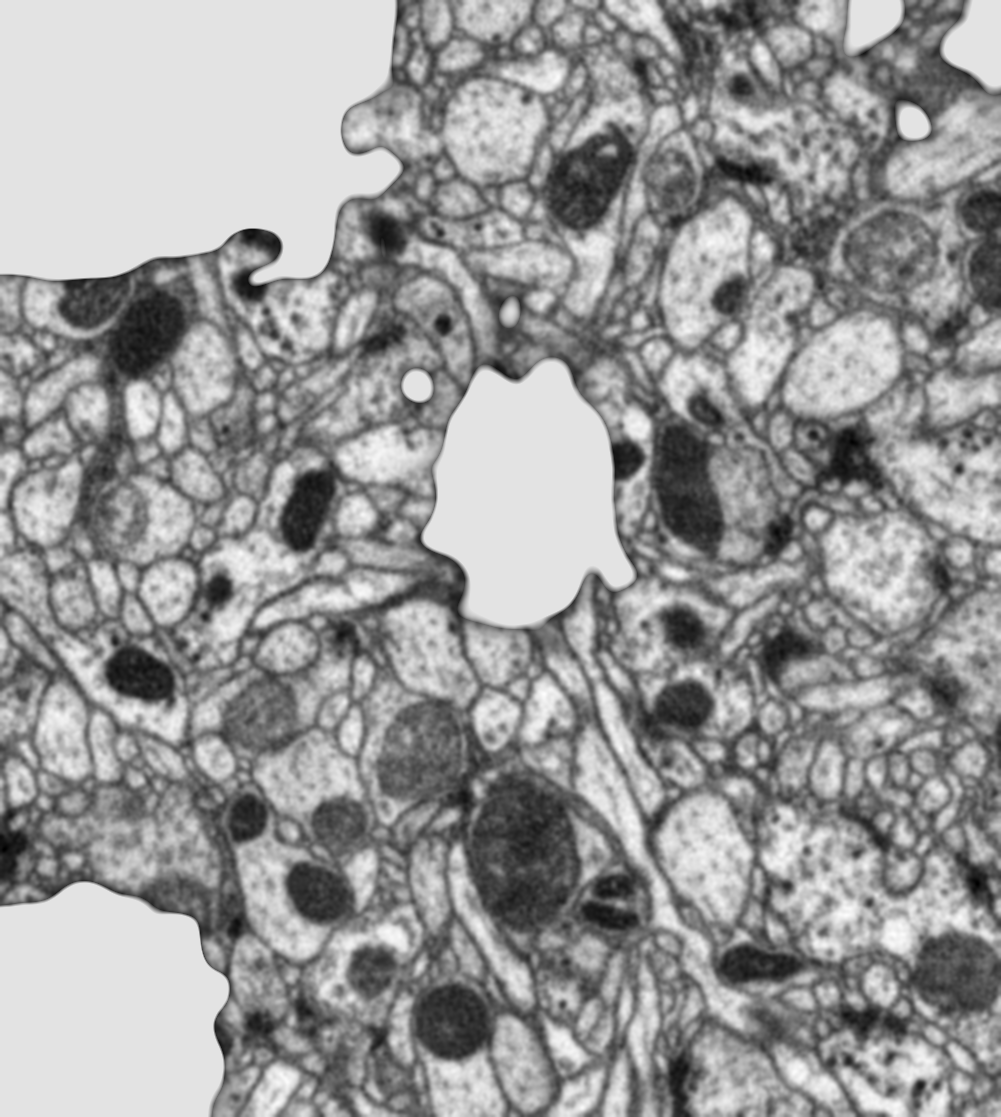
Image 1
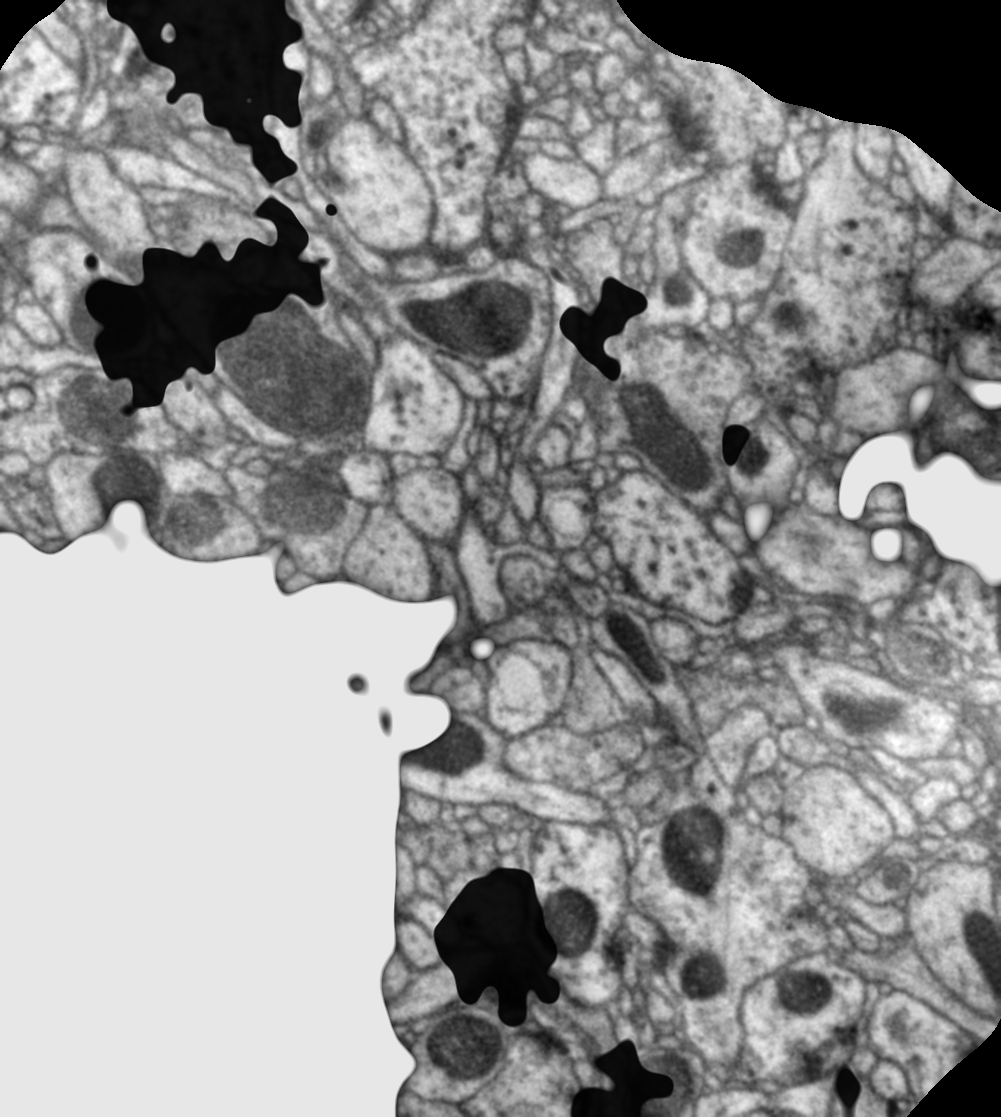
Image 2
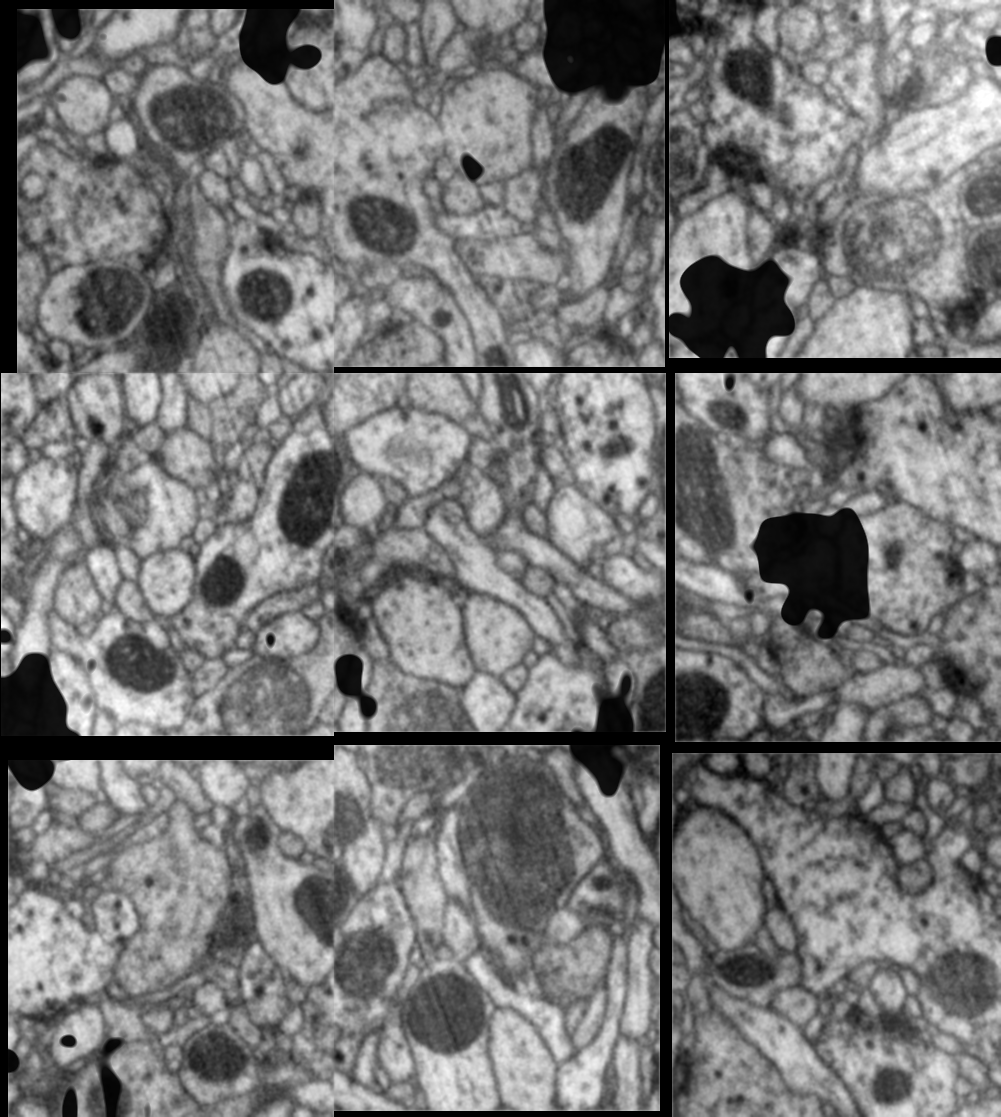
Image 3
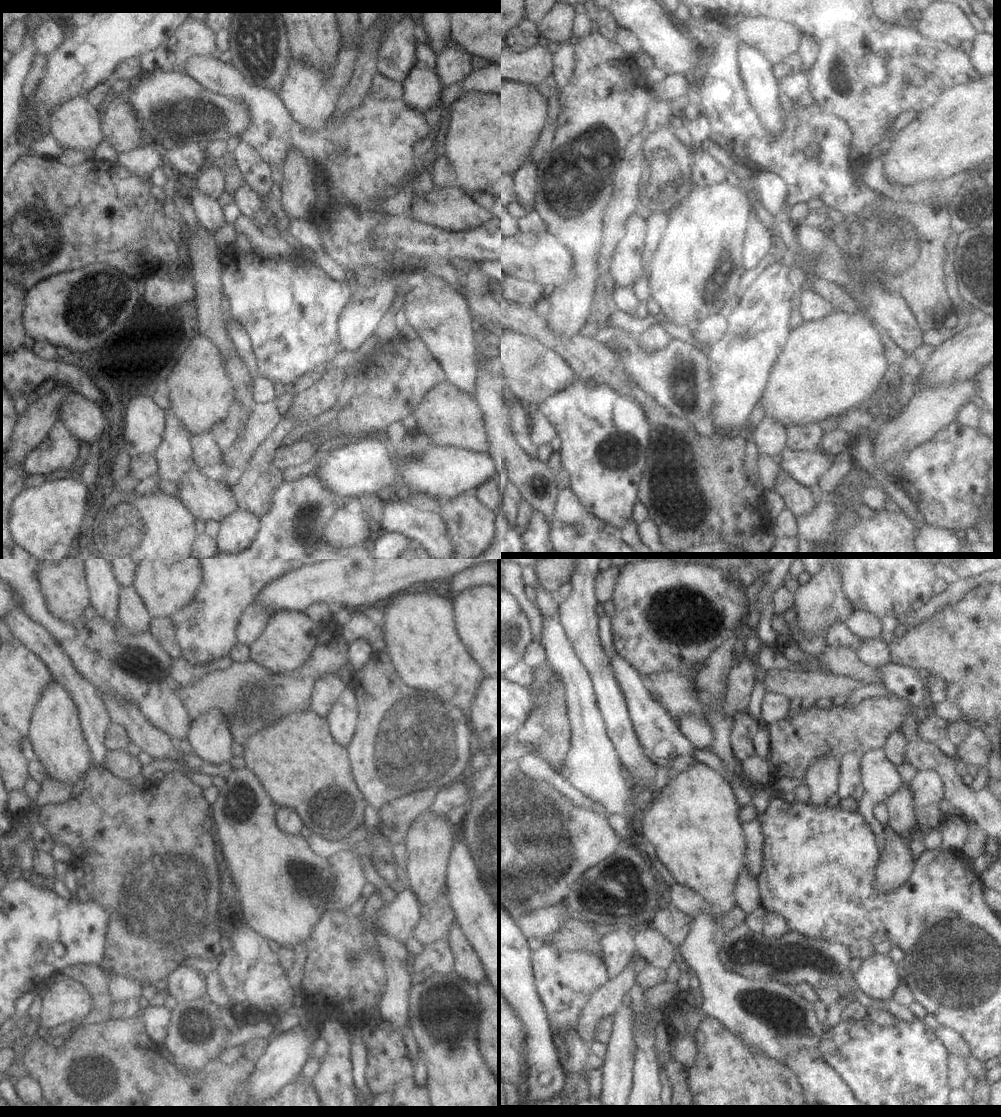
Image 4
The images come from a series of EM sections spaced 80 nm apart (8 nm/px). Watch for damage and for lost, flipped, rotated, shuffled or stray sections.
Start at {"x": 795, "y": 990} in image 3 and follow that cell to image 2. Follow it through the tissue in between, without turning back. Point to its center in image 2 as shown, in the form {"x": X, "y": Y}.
{"x": 321, "y": 79}

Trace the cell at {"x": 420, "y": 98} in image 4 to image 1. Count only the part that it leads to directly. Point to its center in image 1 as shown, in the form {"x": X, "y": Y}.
{"x": 419, "y": 66}

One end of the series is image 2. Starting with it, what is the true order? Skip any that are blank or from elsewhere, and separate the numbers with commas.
2, 3, 1, 4

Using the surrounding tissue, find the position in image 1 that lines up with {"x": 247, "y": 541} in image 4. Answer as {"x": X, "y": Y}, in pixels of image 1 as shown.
{"x": 245, "y": 529}

